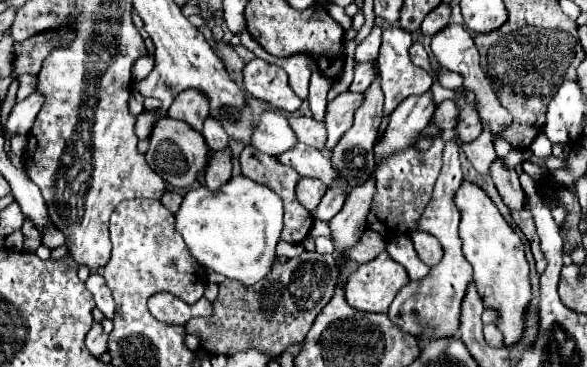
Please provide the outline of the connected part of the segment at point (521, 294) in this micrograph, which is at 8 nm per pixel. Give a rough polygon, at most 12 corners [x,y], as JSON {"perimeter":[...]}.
{"perimeter":[[479,185],[455,193],[475,287],[505,345],[531,301],[523,243]]}

